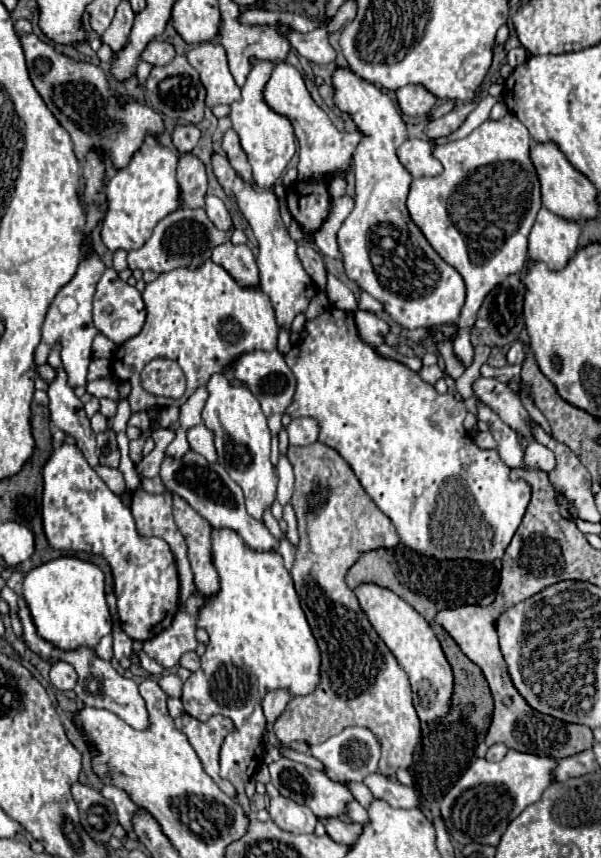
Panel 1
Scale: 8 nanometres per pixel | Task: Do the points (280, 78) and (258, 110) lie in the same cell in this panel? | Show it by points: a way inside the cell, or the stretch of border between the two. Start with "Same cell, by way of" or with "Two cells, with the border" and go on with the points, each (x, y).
Two cells, with the border (274, 63), (273, 71), (269, 76), (269, 80), (267, 80), (266, 88), (263, 90), (263, 100), (266, 100), (267, 106), (273, 112), (287, 118)

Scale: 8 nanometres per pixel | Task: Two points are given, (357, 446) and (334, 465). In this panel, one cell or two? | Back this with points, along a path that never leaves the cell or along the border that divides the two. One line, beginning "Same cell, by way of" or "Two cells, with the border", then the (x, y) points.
Two cells, with the border (318, 441), (334, 448), (349, 463), (365, 492), (369, 494), (377, 508), (385, 516), (389, 517), (391, 522)

